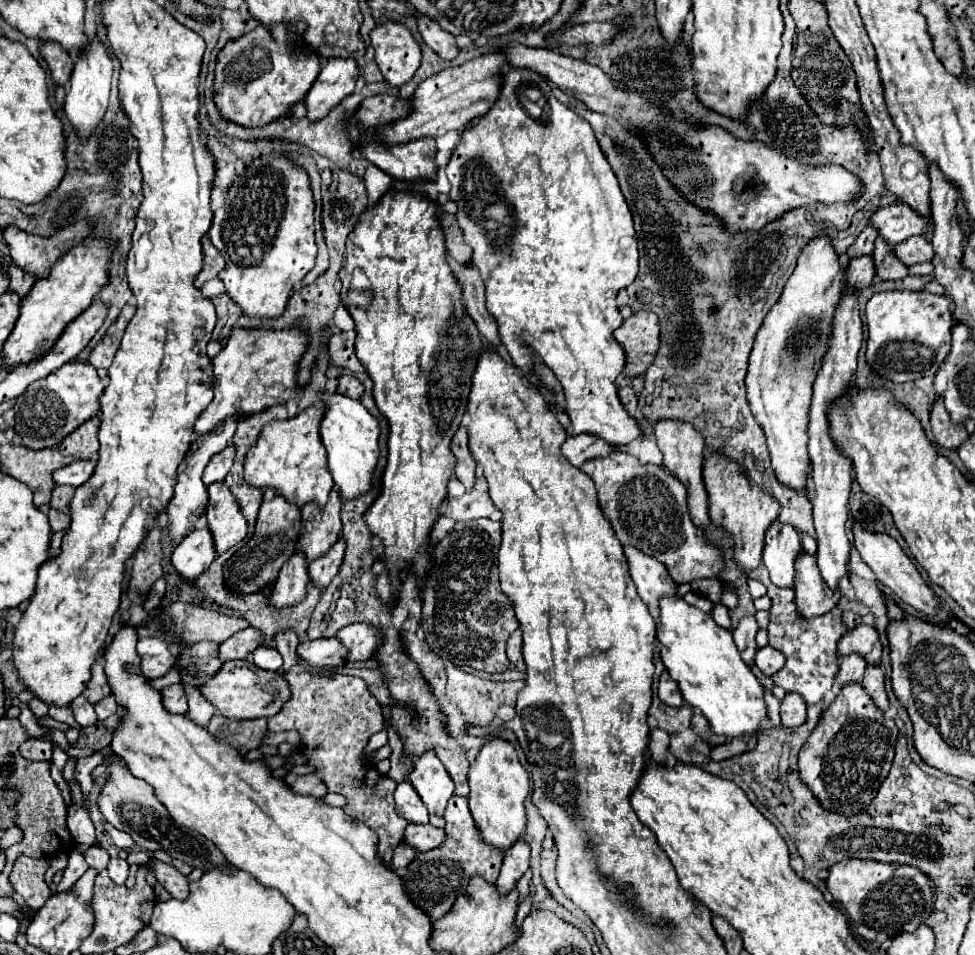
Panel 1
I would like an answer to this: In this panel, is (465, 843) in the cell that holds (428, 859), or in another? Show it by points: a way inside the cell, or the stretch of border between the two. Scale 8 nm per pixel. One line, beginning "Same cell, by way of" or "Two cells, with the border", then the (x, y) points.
Same cell, by way of (452, 856)

